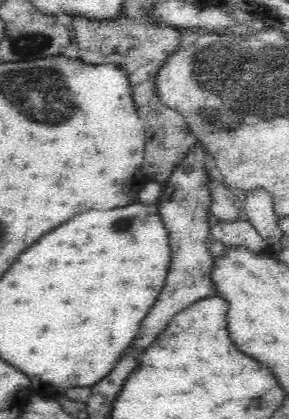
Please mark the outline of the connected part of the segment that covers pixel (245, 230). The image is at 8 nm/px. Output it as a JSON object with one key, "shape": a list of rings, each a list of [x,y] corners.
{"shape":[[[239,213],[238,218],[230,221],[220,220],[210,226],[210,238],[222,241],[225,246],[244,245],[254,253],[261,253],[266,249],[264,238],[252,227],[246,215]]]}

